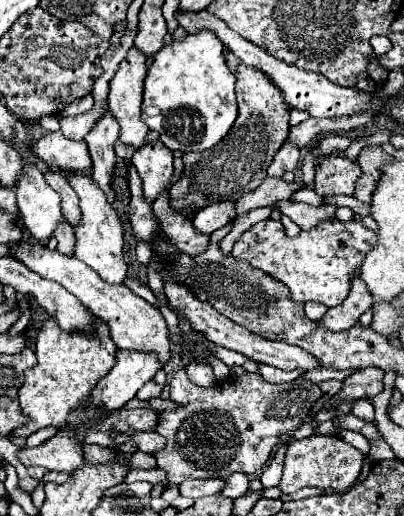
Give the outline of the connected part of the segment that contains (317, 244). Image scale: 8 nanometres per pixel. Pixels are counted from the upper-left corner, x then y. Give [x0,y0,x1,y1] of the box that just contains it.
[233,217,375,307]

